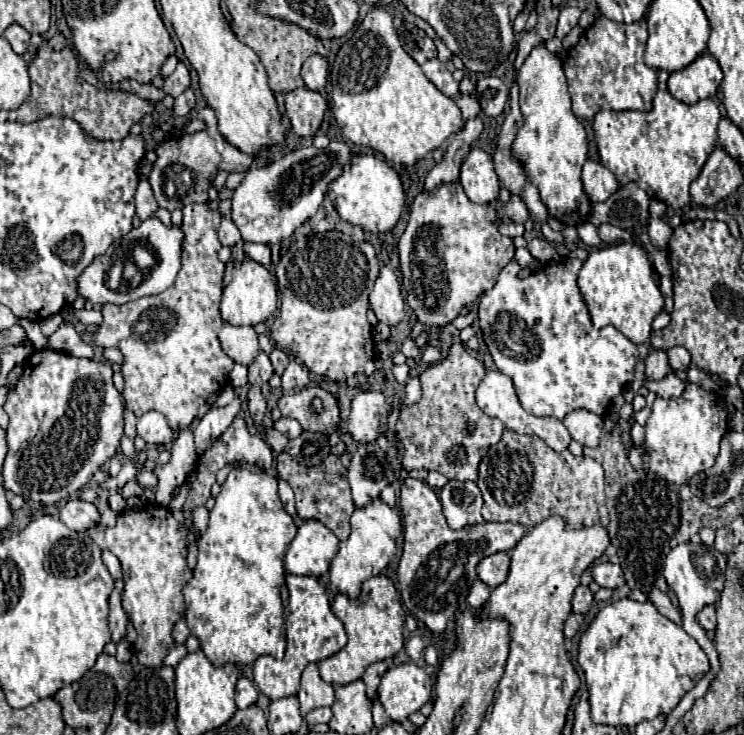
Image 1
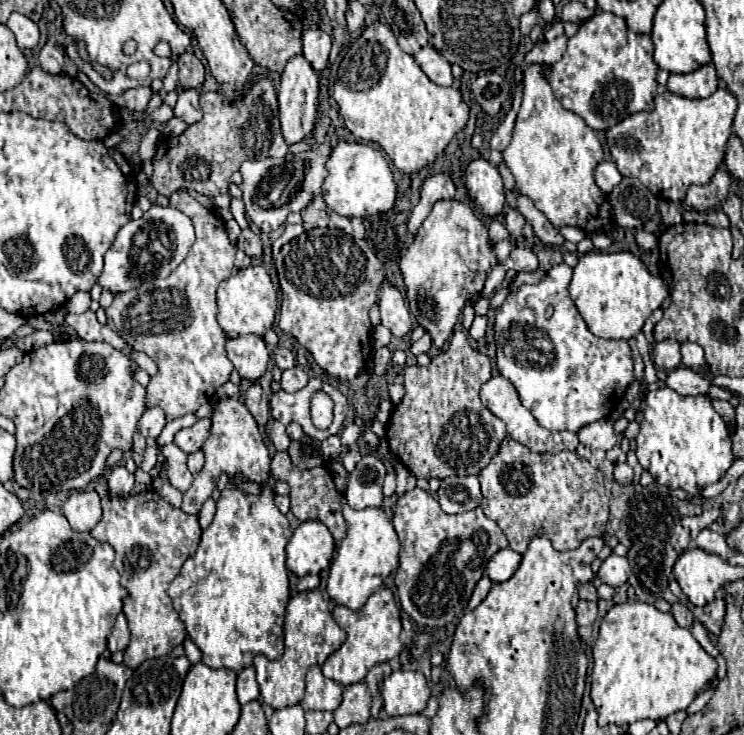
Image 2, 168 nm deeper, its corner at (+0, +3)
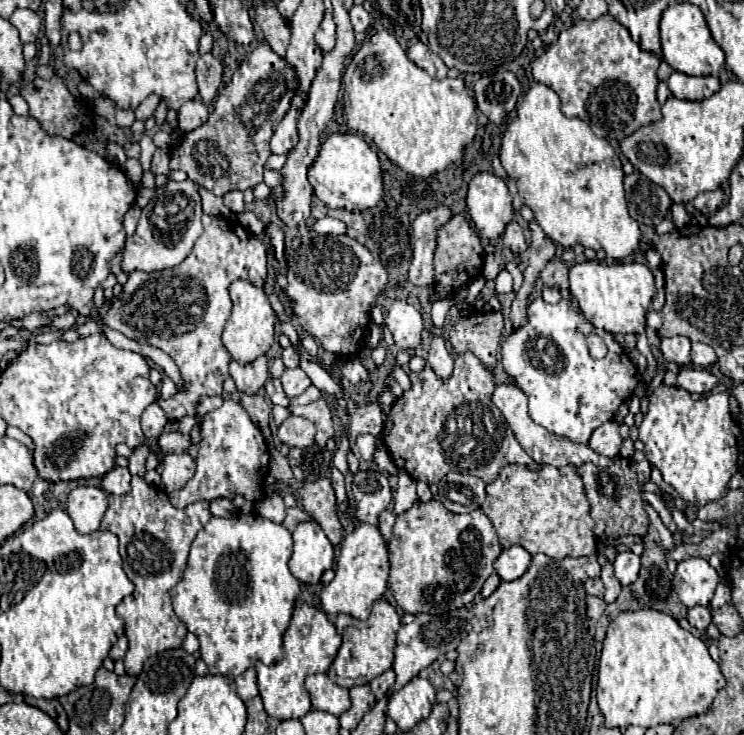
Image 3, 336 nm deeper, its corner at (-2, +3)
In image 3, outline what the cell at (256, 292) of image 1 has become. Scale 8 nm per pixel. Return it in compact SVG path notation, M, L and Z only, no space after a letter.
M238 279L230 285L230 299L232 299L232 315L224 327L222 343L228 349L230 357L238 363L250 363L256 357L268 353L268 349L274 343L274 325L276 325L276 313L268 301L268 295L264 287L258 287L246 279Z

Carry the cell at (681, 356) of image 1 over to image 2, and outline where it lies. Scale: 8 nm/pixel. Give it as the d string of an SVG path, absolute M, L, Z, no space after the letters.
M682 343L682 365L698 371L706 365L704 349L698 343Z

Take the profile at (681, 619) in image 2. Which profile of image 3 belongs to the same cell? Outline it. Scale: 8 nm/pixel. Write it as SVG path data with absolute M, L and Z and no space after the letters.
M692 607L688 609L688 623L698 631L704 631L710 625L710 611L708 607Z

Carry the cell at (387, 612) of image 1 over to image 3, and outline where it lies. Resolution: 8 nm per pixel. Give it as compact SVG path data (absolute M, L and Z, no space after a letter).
M378 599L372 607L372 613L366 621L358 621L350 615L338 615L336 617L336 629L342 635L342 645L336 653L336 659L332 667L328 669L328 677L340 685L340 687L356 687L356 685L366 685L378 673L384 673L386 669L392 667L394 663L394 647L396 647L396 631L400 627L400 615L396 609L386 601Z

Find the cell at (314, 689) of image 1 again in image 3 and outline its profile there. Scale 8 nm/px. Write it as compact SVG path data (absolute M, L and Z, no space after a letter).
M314 673L306 677L306 691L310 693L312 707L332 715L342 715L350 707L348 689L336 685L326 673Z

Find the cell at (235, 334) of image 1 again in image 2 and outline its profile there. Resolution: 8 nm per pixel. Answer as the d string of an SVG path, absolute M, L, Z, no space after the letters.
M248 335L248 337L228 339L226 353L242 379L248 379L254 383L260 377L264 377L270 353L268 353L262 337Z

